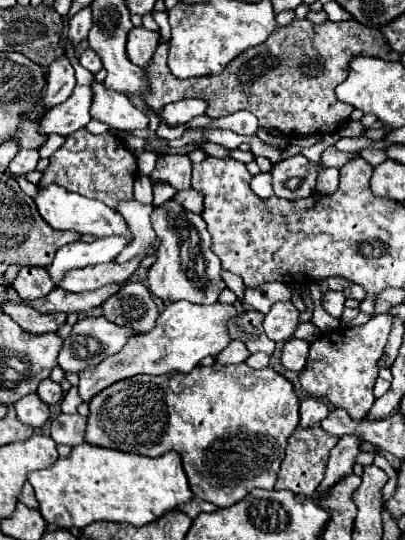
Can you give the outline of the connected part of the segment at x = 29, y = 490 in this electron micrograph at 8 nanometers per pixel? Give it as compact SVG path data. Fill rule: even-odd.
M25 483L23 491L21 491L21 495L19 495L19 501L21 501L23 505L27 505L27 507L39 509L39 503L37 503L37 499L35 499L35 491L33 491L33 487L31 487L29 483Z

